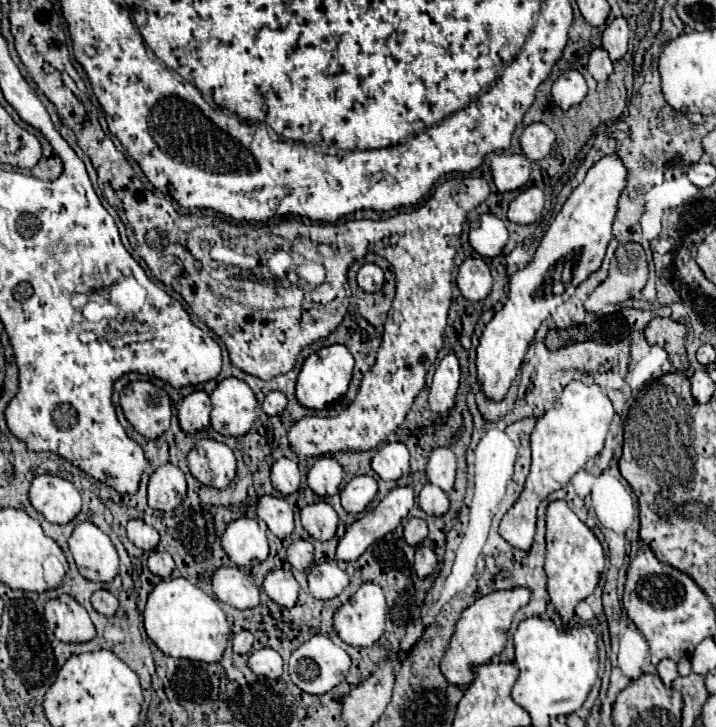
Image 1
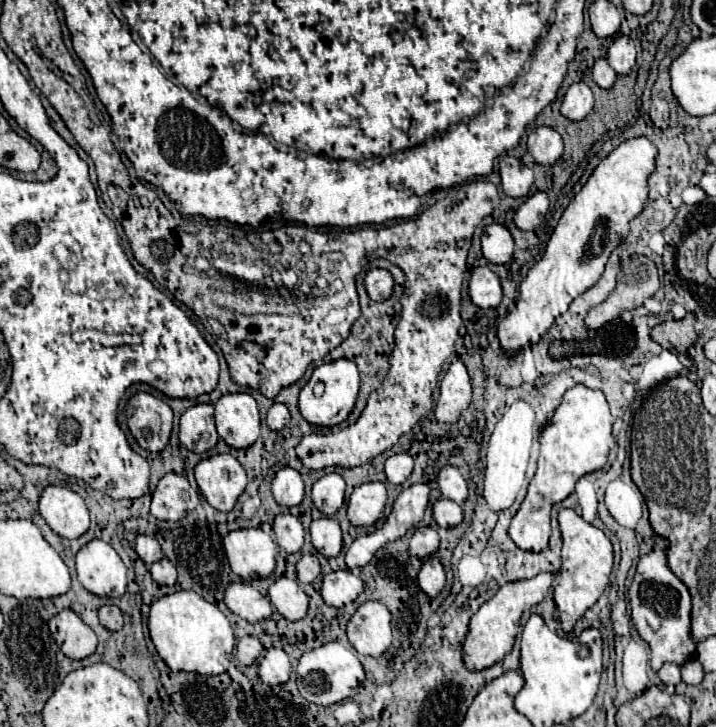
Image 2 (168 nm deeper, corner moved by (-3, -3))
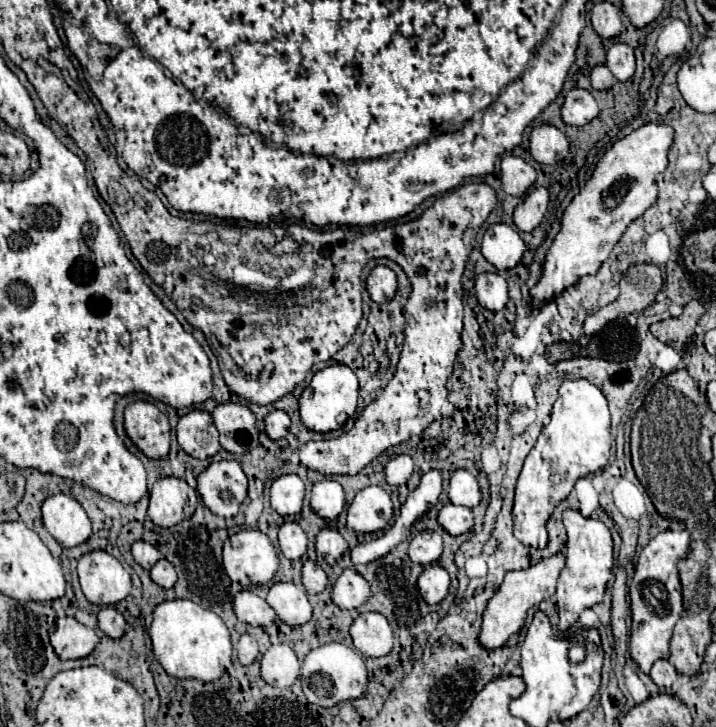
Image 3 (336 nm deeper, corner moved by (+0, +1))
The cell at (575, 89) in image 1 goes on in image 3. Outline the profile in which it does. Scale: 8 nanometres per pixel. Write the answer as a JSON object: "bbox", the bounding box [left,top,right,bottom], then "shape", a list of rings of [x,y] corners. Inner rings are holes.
{"bbox":[562,88,598,126],"shape":[[[572,88],[562,104],[562,120],[570,126],[584,126],[598,116],[598,104],[584,88]]]}

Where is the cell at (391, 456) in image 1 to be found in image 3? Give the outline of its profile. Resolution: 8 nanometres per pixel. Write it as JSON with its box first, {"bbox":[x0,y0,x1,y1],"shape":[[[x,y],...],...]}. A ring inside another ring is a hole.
{"bbox":[386,454,414,486],"shape":[[[400,454],[386,464],[386,480],[388,484],[394,484],[394,486],[404,484],[412,472],[414,472],[414,462],[408,454]]]}

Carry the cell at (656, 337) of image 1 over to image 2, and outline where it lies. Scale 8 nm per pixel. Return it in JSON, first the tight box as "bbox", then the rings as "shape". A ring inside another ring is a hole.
{"bbox":[651,312,697,354],"shape":[[[689,312],[683,320],[669,320],[655,326],[651,330],[651,338],[663,348],[675,350],[677,354],[685,354],[697,338],[693,324],[695,324],[695,314]]]}

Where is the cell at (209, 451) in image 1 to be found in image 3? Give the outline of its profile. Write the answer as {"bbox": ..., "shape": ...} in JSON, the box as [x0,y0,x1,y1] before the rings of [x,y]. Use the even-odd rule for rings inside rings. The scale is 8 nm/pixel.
{"bbox":[198,460,246,518],"shape":[[[236,460],[212,462],[198,476],[198,492],[202,502],[222,518],[238,514],[242,500],[246,498],[246,474]]]}

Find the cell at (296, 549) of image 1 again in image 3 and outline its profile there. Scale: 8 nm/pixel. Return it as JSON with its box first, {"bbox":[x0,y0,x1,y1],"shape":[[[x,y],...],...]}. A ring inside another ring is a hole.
{"bbox":[302,560,326,592],"shape":[[[304,560],[304,566],[302,566],[302,584],[306,586],[308,592],[322,592],[326,588],[326,572],[312,560]]]}

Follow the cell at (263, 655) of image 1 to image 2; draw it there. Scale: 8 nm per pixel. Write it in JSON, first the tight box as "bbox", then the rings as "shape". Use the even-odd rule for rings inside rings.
{"bbox":[259,648,291,686],"shape":[[[271,648],[259,662],[259,678],[269,686],[279,686],[289,680],[291,674],[291,660],[289,656],[279,650]]]}

